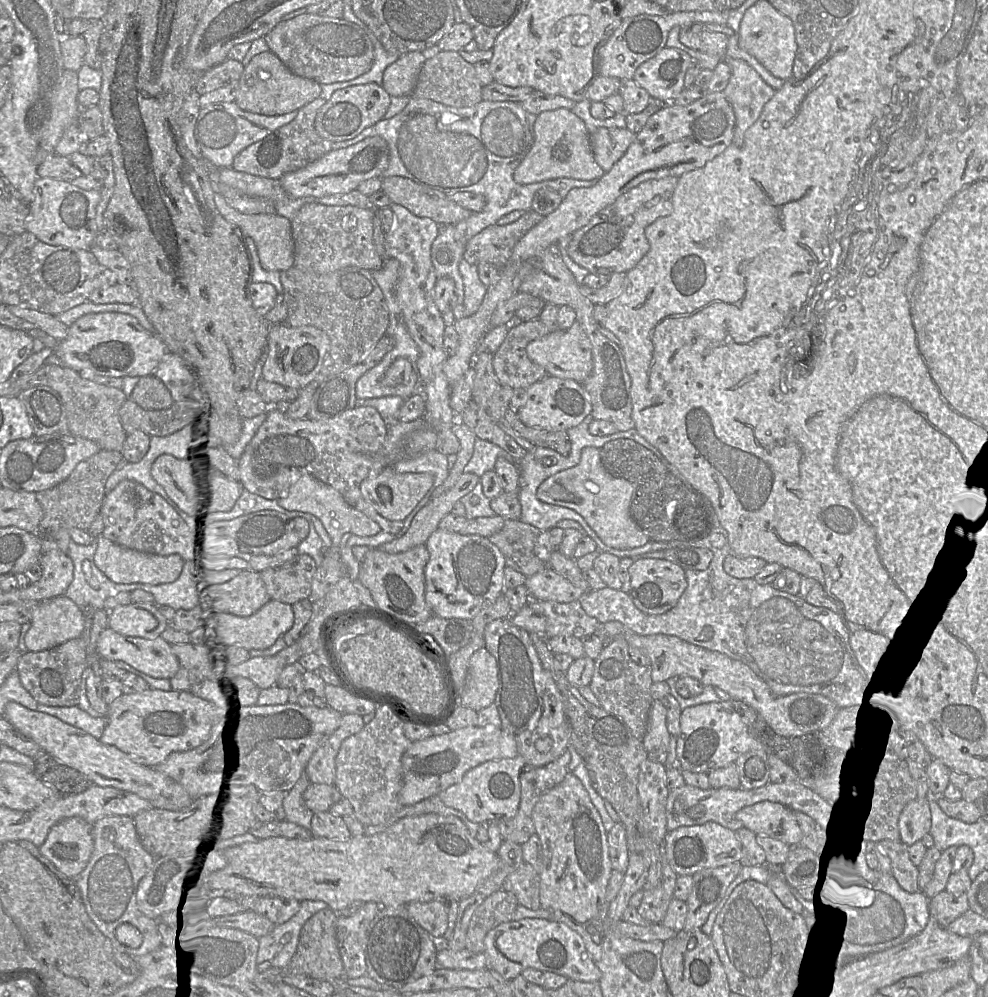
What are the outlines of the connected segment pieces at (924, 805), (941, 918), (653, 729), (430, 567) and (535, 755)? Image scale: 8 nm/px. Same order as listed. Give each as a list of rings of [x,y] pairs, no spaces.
[[[928,799],[910,801],[899,816],[898,828],[901,842],[910,846],[929,833],[931,811]]]
[[[944,890],[929,900],[930,917],[934,917],[943,928],[947,928],[968,909],[966,893],[954,895]]]
[[[660,700],[651,704],[647,728],[642,739],[642,745],[647,752],[663,751],[668,754],[671,735],[666,727],[666,709]]]
[[[438,528],[426,541],[429,561],[425,566],[425,601],[433,615],[445,619],[472,620],[480,610],[503,594],[505,558],[487,538]]]
[[[510,618],[496,619],[484,630],[485,648],[493,655],[498,669],[498,690],[494,704],[497,707],[501,729],[513,736],[518,755],[525,759],[531,768],[545,766],[559,758],[569,745],[571,727],[566,718],[561,694],[553,676],[543,667],[531,635],[524,629],[515,626]]]

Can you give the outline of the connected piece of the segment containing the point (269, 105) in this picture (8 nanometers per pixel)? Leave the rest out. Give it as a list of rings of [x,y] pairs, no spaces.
[[[270,50],[254,56],[245,66],[238,82],[236,104],[242,110],[266,116],[280,116],[299,110],[320,97],[322,91],[318,82],[294,74]]]

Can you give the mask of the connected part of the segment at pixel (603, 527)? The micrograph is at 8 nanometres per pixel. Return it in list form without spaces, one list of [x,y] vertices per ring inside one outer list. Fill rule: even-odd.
[[[585,447],[580,462],[545,479],[538,487],[537,498],[548,504],[574,510],[581,515],[604,544],[616,549],[631,549],[650,541],[648,535],[636,524],[630,514],[633,485],[623,478],[613,477],[602,465],[600,451]]]

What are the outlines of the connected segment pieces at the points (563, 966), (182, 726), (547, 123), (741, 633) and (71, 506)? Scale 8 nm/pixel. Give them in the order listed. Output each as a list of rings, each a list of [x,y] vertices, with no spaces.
[[[524,918],[504,922],[491,929],[484,938],[487,969],[493,969],[512,981],[527,968],[553,972],[571,980],[600,981],[601,971],[586,950],[582,937],[563,922]]]
[[[148,689],[123,694],[108,705],[107,724],[99,739],[148,767],[156,767],[172,752],[188,751],[205,742],[217,719],[214,705],[191,691]]]
[[[567,108],[544,111],[536,116],[532,145],[515,169],[513,179],[521,185],[557,178],[600,179],[604,170],[597,164],[590,143],[590,133],[582,119]]]
[[[726,540],[724,545],[719,549],[712,545],[713,558],[707,569],[703,571],[694,571],[694,570],[686,570],[685,576],[687,580],[687,587],[681,597],[679,598],[677,604],[668,612],[664,614],[645,614],[641,610],[639,610],[633,603],[631,597],[627,592],[623,592],[621,589],[615,590],[609,587],[605,587],[599,590],[589,590],[584,593],[579,599],[580,604],[585,611],[585,613],[597,619],[600,624],[605,624],[610,621],[617,621],[624,625],[627,631],[636,633],[638,635],[654,635],[654,634],[664,634],[678,637],[690,644],[706,648],[712,651],[718,651],[722,654],[727,655],[728,657],[741,661],[748,665],[756,674],[762,675],[768,682],[768,685],[772,691],[772,693],[777,696],[786,696],[792,693],[811,693],[811,694],[820,694],[823,695],[830,700],[832,700],[839,708],[846,707],[848,705],[857,705],[864,708],[873,718],[875,728],[879,730],[884,736],[889,736],[894,734],[896,731],[896,715],[893,708],[881,700],[867,685],[864,674],[853,654],[853,651],[850,647],[849,643],[849,634],[848,630],[843,623],[841,617],[838,613],[831,611],[828,608],[824,607],[816,607],[809,603],[807,603],[802,597],[797,595],[792,595],[787,592],[776,590],[772,587],[771,584],[760,585],[756,583],[754,578],[746,578],[746,579],[738,579],[728,575],[723,568],[724,559],[731,555],[731,548],[728,545],[729,542]]]
[[[100,449],[91,457],[79,462],[71,474],[63,482],[51,489],[36,493],[36,499],[43,509],[43,518],[34,534],[40,541],[43,553],[51,550],[59,550],[66,554],[68,553],[69,544],[71,542],[70,529],[89,529],[96,516],[100,513],[100,509],[106,495],[105,484],[108,477],[116,469],[120,468],[123,462],[126,461],[124,460],[122,452]]]

